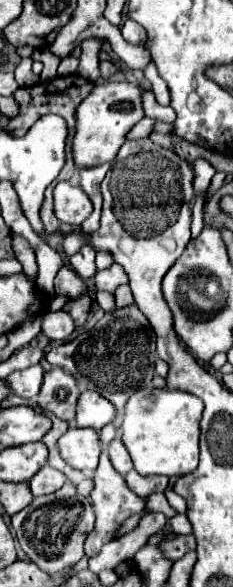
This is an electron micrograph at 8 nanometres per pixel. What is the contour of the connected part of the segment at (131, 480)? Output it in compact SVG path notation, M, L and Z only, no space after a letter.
M134 469L126 475L126 485L138 495L138 497L144 497L144 499L148 499L152 493L162 493L162 491L166 491L166 487L168 487L168 477L164 477L164 475L150 475L150 477L142 477L142 475L138 475Z

